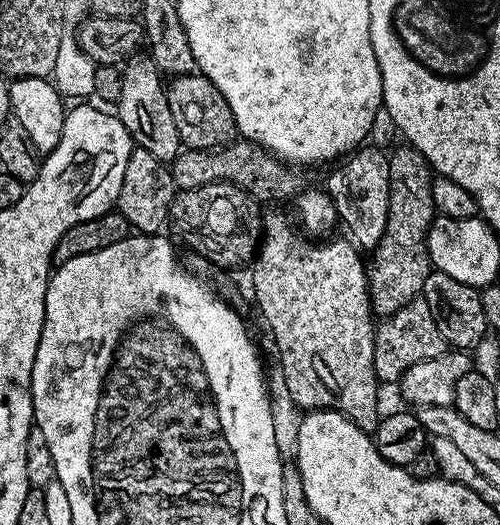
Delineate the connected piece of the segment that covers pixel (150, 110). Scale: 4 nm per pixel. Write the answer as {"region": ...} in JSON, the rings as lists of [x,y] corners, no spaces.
{"region":[[[147,55],[132,57],[121,70],[123,78],[117,102],[120,123],[127,128],[132,142],[138,148],[157,155],[157,159],[162,161],[168,163],[174,161],[175,156],[181,151],[181,142],[177,135],[177,123],[173,123],[173,111],[169,111],[164,74],[160,73],[159,68]]]}

